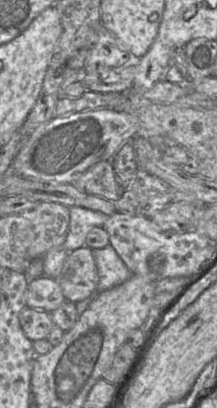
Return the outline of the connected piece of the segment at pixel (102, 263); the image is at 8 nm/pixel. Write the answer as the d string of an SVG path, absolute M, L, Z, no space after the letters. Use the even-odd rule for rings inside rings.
M111 245L100 249L92 249L92 252L99 281L93 295L75 303L78 315L83 313L98 294L122 284L132 276L132 272Z

